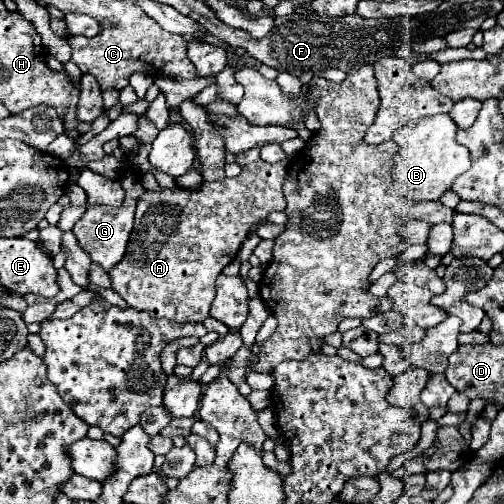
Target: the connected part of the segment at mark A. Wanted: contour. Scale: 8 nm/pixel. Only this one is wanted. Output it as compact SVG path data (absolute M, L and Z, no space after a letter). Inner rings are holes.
M290 158L282 160L282 162L276 162L276 164L268 164L264 160L256 160L256 162L250 162L248 166L242 168L242 174L236 176L236 178L224 178L220 182L204 182L204 186L200 190L166 190L162 188L162 192L146 192L142 194L142 198L138 200L138 208L136 208L136 218L134 218L134 230L130 234L130 244L128 244L128 250L122 258L122 262L118 266L114 266L108 274L112 278L112 290L118 292L130 308L136 308L136 310L144 310L144 312L150 312L152 316L160 316L160 318L168 318L168 320L174 320L174 322L204 322L208 318L208 312L210 312L210 304L214 300L214 292L216 292L216 278L218 274L230 264L236 260L236 254L242 246L242 242L246 240L248 232L252 232L258 224L262 224L268 214L272 212L284 212L286 208L286 202L284 202L284 194L282 194L282 180L286 180L286 166L290 164Z

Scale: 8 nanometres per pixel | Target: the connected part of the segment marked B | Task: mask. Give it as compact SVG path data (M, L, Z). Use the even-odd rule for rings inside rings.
M448 114L412 120L400 128L394 136L398 152L392 170L394 184L390 188L390 194L412 196L414 200L438 200L452 186L454 178L470 168L470 156L466 152L466 146L458 144L456 132L458 126Z

